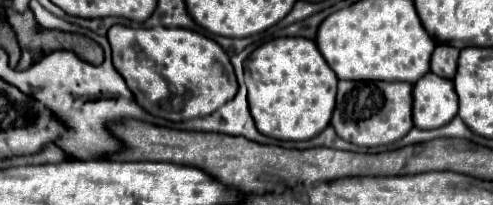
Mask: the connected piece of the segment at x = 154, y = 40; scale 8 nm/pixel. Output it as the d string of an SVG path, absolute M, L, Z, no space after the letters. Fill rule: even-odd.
M112 25L108 29L114 67L124 75L136 101L150 113L168 121L204 117L230 101L238 91L234 67L226 51L206 35L190 29L136 29Z

